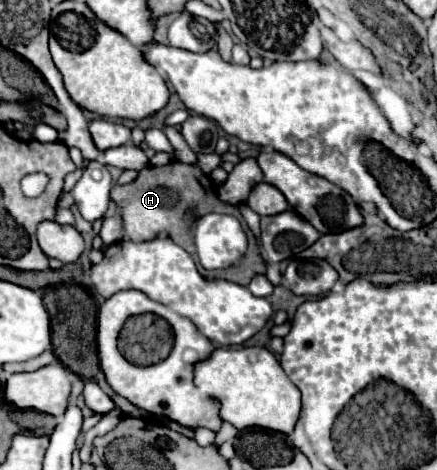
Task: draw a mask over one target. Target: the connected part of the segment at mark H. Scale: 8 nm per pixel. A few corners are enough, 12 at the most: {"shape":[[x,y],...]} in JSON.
{"shape":[[197,165],[145,167],[113,185],[123,233],[167,233],[197,259],[193,219],[239,209],[217,199]]}

